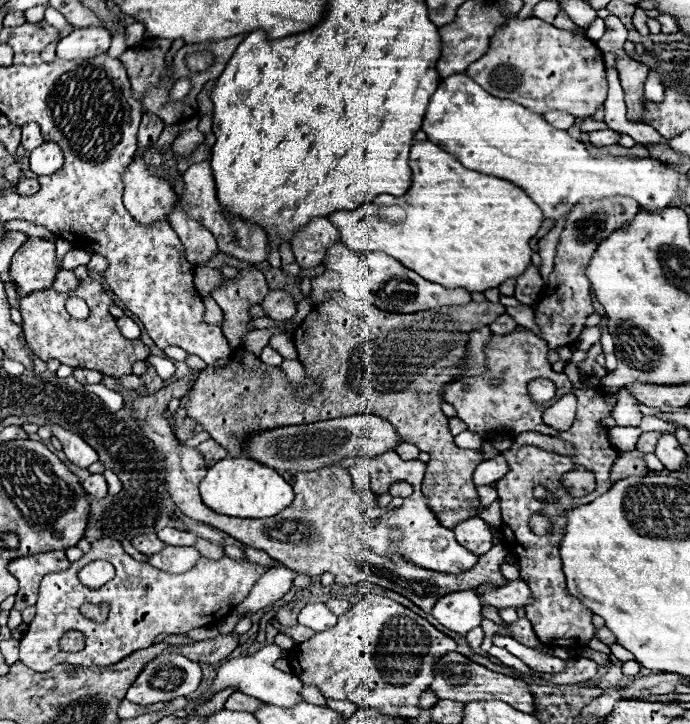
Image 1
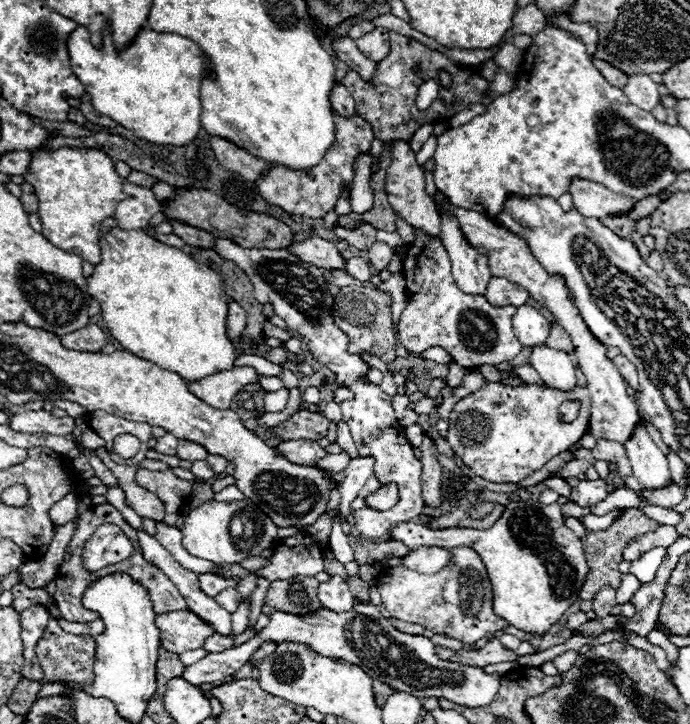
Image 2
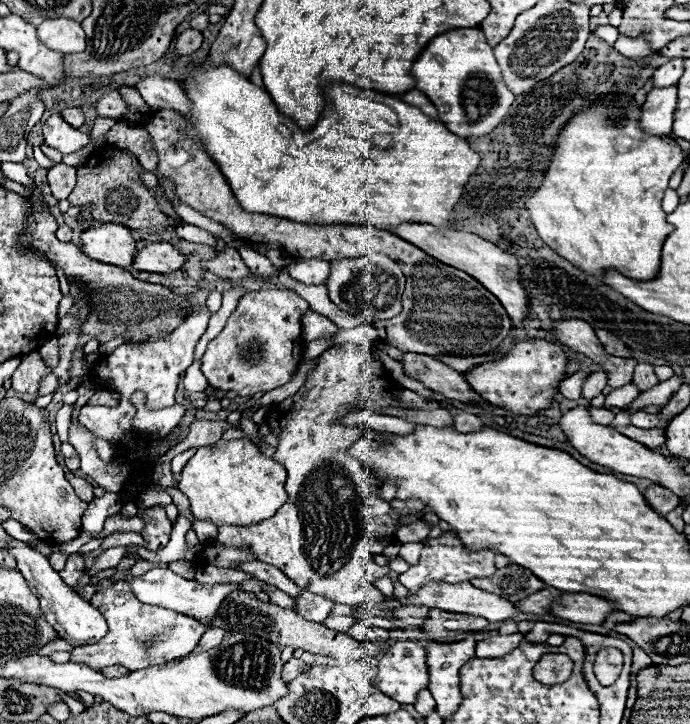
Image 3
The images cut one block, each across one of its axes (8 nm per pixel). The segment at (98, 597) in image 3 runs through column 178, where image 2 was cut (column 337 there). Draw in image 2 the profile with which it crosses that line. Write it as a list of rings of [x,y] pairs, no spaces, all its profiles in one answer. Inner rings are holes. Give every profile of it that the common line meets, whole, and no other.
[[[354,604],[352,612],[332,612],[328,608],[320,608],[306,616],[296,614],[284,614],[274,612],[270,614],[268,626],[262,630],[262,634],[254,636],[250,642],[230,648],[218,654],[208,654],[202,660],[198,660],[192,666],[186,666],[182,672],[182,678],[188,680],[188,684],[208,684],[216,680],[224,680],[226,676],[232,676],[236,670],[240,670],[250,656],[260,648],[262,642],[300,642],[308,648],[316,650],[322,656],[336,656],[340,660],[346,660],[350,664],[358,664],[372,676],[374,680],[382,680],[384,684],[392,686],[400,692],[412,692],[416,698],[446,698],[456,704],[478,708],[486,706],[496,698],[496,690],[500,686],[498,674],[484,674],[480,668],[444,662],[434,654],[434,644],[430,638],[404,634],[392,626],[388,618],[384,618],[374,604]]]

